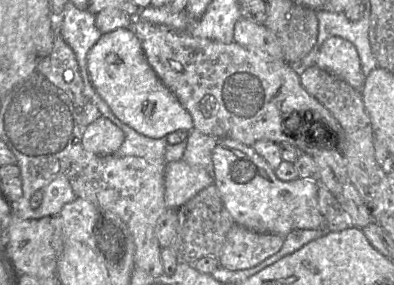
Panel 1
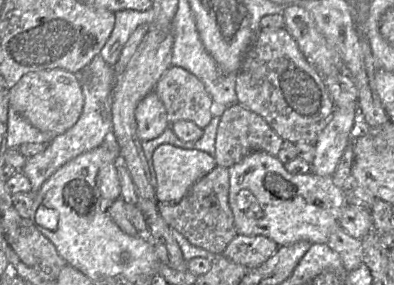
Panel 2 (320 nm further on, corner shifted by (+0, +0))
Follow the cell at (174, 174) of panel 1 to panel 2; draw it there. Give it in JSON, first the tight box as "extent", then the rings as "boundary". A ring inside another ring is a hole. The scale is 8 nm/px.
{"extent":[153,144,217,205],"boundary":[[[161,144],[153,153],[153,166],[157,177],[155,194],[158,203],[175,205],[197,180],[217,164],[207,152]]]}

